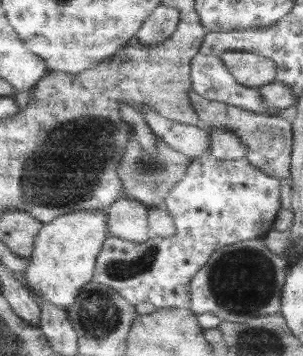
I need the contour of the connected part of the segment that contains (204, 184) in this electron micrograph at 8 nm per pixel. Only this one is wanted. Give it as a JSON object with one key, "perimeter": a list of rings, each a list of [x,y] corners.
{"perimeter":[[[200,156],[192,160],[183,179],[179,180],[168,192],[162,206],[174,219],[176,232],[169,237],[148,239],[142,244],[108,235],[98,253],[93,281],[113,288],[131,305],[150,302],[160,308],[189,308],[192,277],[208,262],[210,255],[222,248],[242,240],[263,238],[274,228],[276,214],[281,208],[281,182],[273,176],[264,174],[259,168],[250,165],[246,158],[234,161],[222,161],[214,156]]]}

